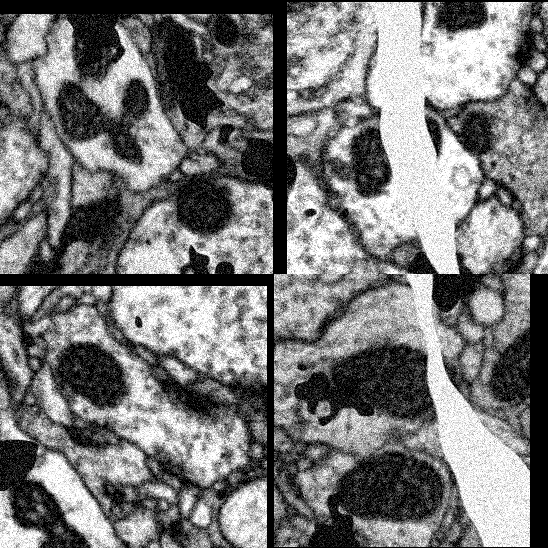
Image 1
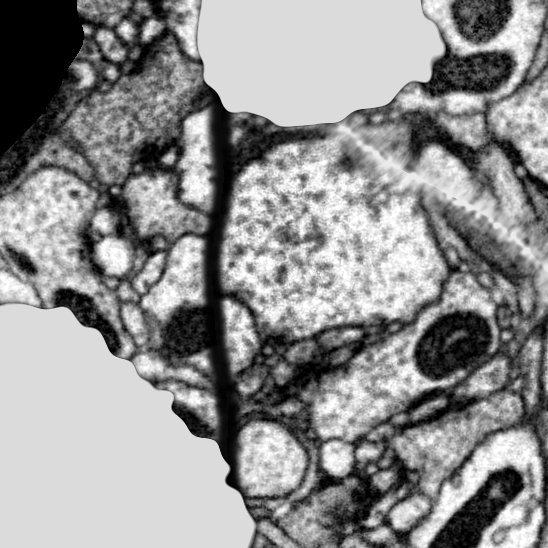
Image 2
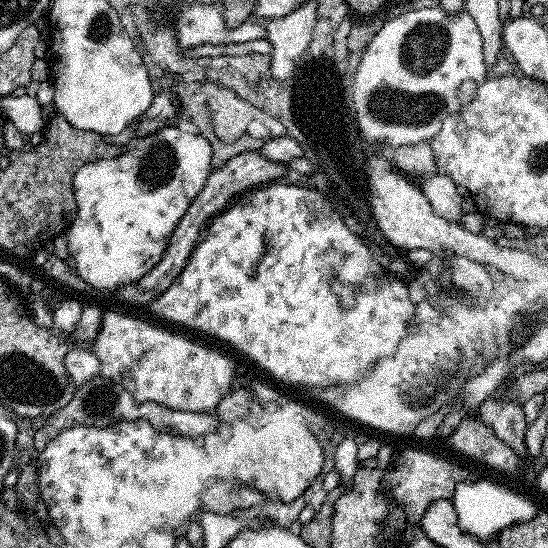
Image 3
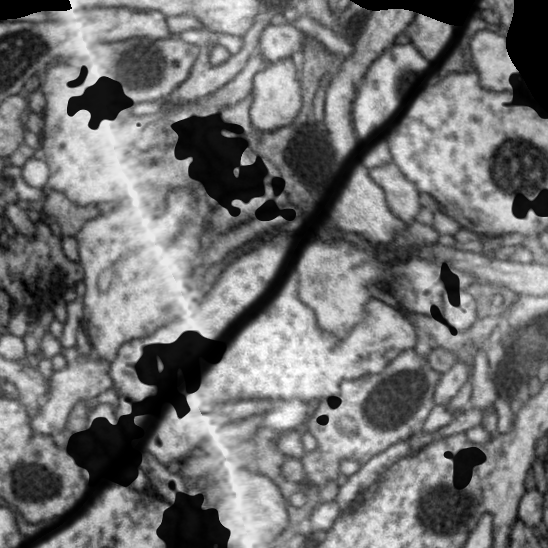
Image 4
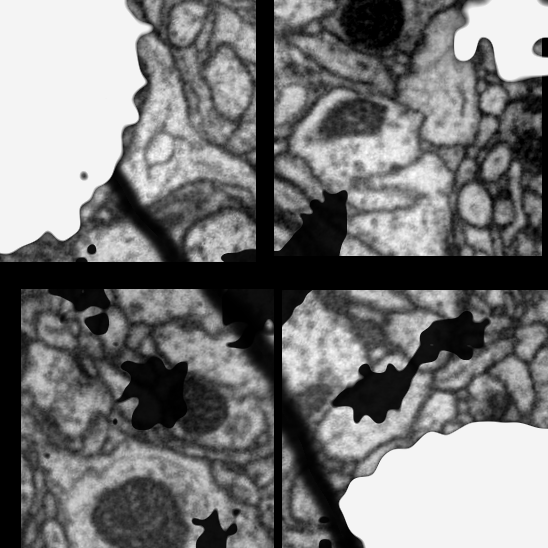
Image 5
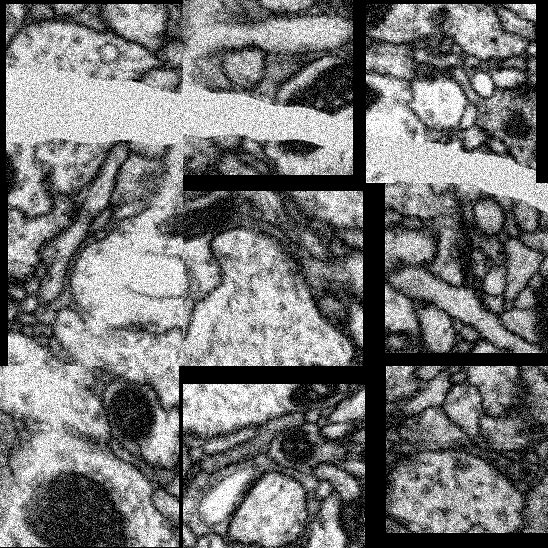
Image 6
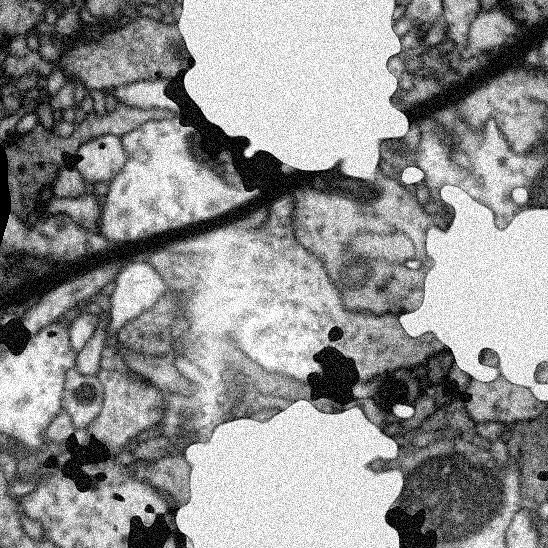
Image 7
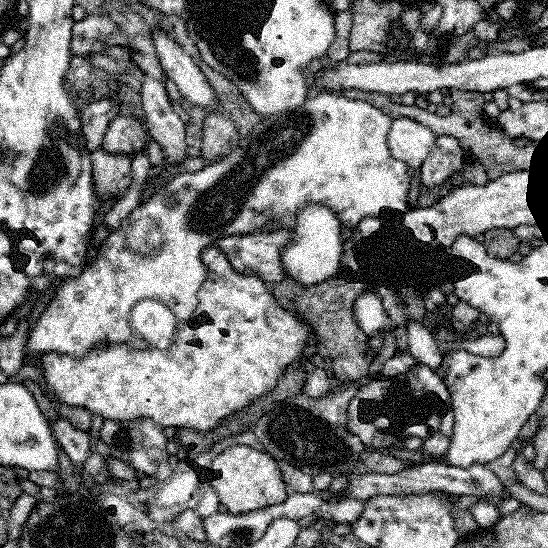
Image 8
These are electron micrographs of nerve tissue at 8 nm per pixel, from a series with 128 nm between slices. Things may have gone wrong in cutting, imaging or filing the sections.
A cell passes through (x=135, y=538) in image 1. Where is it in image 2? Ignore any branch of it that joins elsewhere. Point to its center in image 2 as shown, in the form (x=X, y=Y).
(x=407, y=515)

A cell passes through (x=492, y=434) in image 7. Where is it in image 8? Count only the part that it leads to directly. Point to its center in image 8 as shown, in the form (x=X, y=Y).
(x=44, y=478)

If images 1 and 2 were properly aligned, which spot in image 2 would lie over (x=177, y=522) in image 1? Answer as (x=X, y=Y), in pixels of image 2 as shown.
(x=351, y=481)

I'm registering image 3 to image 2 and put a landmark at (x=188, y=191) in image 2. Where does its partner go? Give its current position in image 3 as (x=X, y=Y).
(x=95, y=263)

